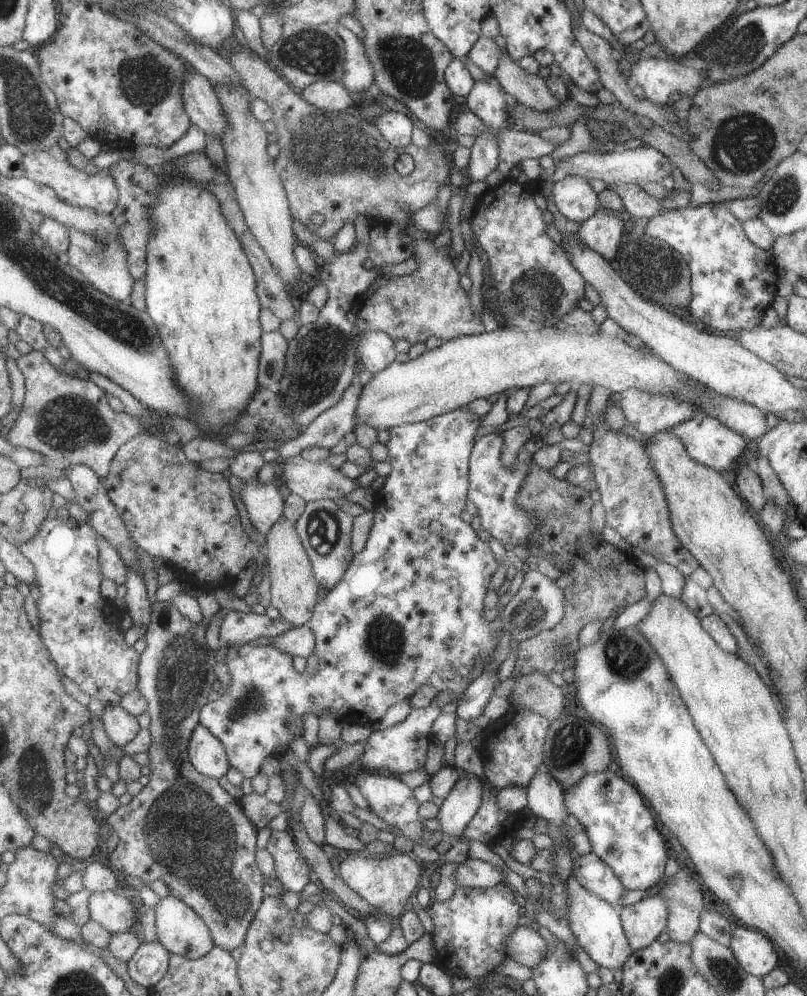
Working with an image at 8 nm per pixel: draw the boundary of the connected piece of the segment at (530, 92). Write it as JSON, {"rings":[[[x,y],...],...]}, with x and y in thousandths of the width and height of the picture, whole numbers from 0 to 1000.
{"rings":[[[618,34],[611,40],[621,46],[621,50],[625,52],[620,67],[616,68],[612,75],[620,80],[627,92],[637,96],[644,103],[672,113],[682,113],[698,104],[696,100],[683,92],[675,79],[651,70],[629,53],[629,42],[623,35]]]}

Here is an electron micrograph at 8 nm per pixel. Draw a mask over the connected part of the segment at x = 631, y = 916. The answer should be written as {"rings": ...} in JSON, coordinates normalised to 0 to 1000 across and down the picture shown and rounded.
{"rings":[[[815,898],[772,911],[768,919],[782,954],[804,950],[825,932],[829,918],[830,910]]]}

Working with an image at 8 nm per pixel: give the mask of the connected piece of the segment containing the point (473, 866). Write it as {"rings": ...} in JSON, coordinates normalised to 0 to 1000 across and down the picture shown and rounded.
{"rings":[[[579,861],[572,868],[568,868],[565,887],[569,891],[606,892],[626,886],[626,876],[606,864]]]}

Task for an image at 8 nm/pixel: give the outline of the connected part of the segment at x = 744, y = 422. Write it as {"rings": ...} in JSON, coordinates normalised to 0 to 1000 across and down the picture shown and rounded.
{"rings":[[[618,327],[595,336],[570,337],[548,343],[540,350],[503,364],[489,363],[463,377],[451,388],[442,414],[441,430],[457,427],[485,432],[507,425],[523,425],[564,411],[577,409],[591,400],[606,400],[628,391],[660,390],[663,386],[706,384],[716,388],[745,388],[757,395],[788,390],[808,395],[829,395],[861,405],[871,418],[886,419],[901,430],[931,442],[952,430],[945,415],[929,406],[895,399],[882,392],[861,392],[860,382],[834,371],[818,359],[792,346],[777,346],[751,335],[701,334],[684,328],[683,335]]]}

